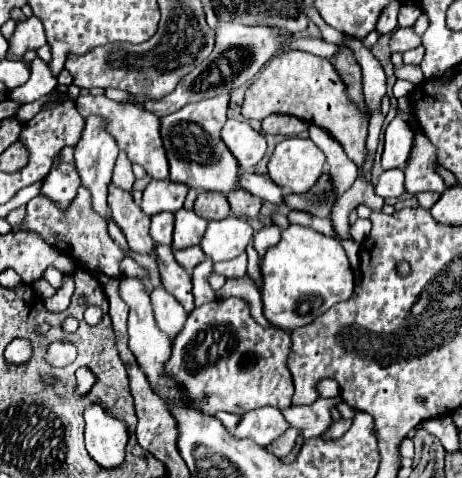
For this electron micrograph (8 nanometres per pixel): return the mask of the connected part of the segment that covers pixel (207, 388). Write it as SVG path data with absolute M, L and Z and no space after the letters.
M224 298L202 304L188 316L182 332L172 344L166 370L186 388L192 402L202 408L204 414L212 416L224 410L240 416L262 406L290 406L294 386L286 368L288 350L288 332L258 326L244 300Z

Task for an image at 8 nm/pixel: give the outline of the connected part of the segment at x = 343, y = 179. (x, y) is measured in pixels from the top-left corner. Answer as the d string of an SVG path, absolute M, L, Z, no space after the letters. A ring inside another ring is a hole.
M310 126L308 128L310 140L316 142L316 146L326 154L328 172L332 176L332 184L336 195L339 197L354 184L356 180L356 164L344 154L340 144L322 128Z

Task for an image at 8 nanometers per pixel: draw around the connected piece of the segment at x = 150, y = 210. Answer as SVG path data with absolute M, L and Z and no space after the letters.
M150 180L150 184L144 190L142 198L142 210L148 216L154 216L158 212L178 212L184 206L184 198L188 194L188 186L176 184L172 180Z

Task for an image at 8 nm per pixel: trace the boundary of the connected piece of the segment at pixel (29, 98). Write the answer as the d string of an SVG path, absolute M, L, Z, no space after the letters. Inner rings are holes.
M34 58L32 64L30 64L30 80L18 88L14 88L10 92L10 98L14 102L34 102L46 94L50 94L50 90L56 88L56 76L50 74L48 66L44 66L44 60L42 58Z

